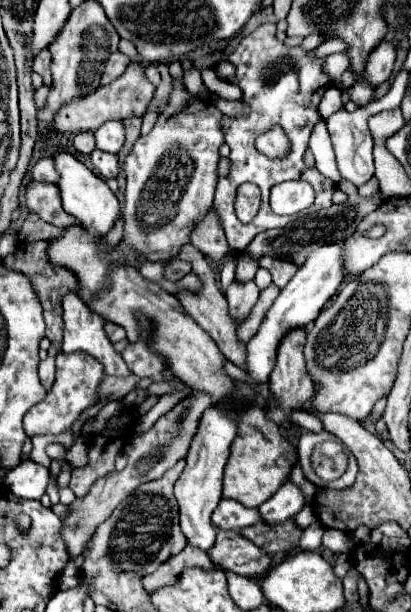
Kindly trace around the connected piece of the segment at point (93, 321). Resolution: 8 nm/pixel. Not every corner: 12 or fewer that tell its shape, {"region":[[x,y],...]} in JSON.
{"region":[[73,292],[63,298],[63,352],[81,350],[127,376],[105,320]]}

